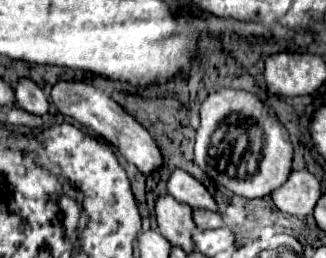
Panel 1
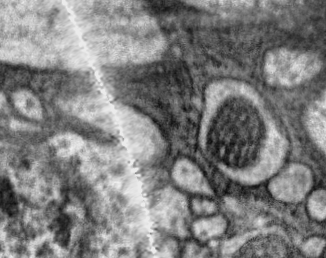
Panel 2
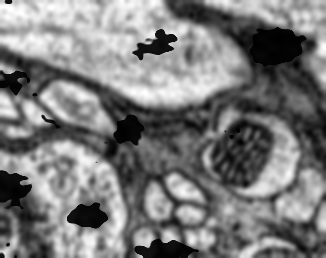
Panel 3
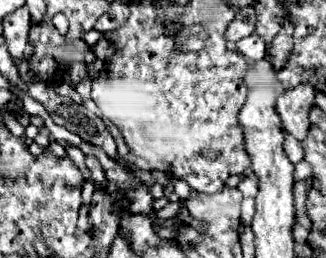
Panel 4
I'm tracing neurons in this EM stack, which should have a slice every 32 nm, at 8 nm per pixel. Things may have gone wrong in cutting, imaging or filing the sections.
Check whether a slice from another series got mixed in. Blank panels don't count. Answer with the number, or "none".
4

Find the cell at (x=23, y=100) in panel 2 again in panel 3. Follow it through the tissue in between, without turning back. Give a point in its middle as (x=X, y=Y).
(x=34, y=113)

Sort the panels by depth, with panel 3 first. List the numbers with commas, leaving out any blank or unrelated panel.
3, 1, 2

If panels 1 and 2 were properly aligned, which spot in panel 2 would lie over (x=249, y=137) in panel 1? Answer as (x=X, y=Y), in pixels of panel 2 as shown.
(x=249, y=127)

